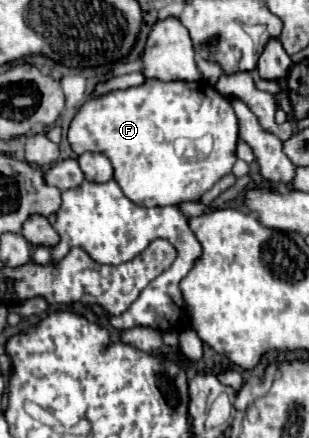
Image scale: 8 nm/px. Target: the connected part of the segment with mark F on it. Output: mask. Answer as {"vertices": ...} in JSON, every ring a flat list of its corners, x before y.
{"vertices":[[146,80,146,84,142,86,134,86,134,88,126,88,126,90,114,90,108,92,104,96,94,96,90,98,74,116,70,130,68,130,68,140,72,144,72,150,76,154,84,154,84,152,100,152,104,154,114,168,114,180,120,184,122,192,138,206,168,206,168,204,180,204,180,202,200,202,200,196,204,192,208,192,220,178,224,178,226,174,232,172,236,158,236,144,238,144,238,118,228,102,228,98,220,96,220,92,216,92,216,88,206,82,206,80,196,80,196,82,160,82,160,80]]}

